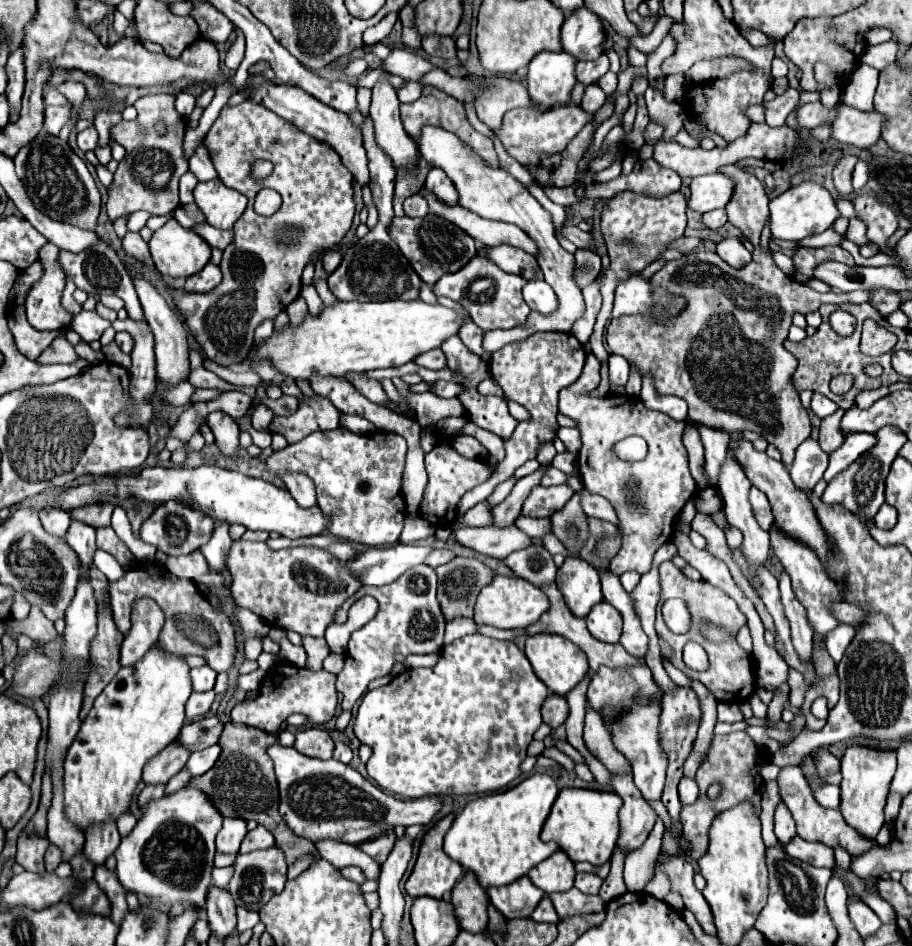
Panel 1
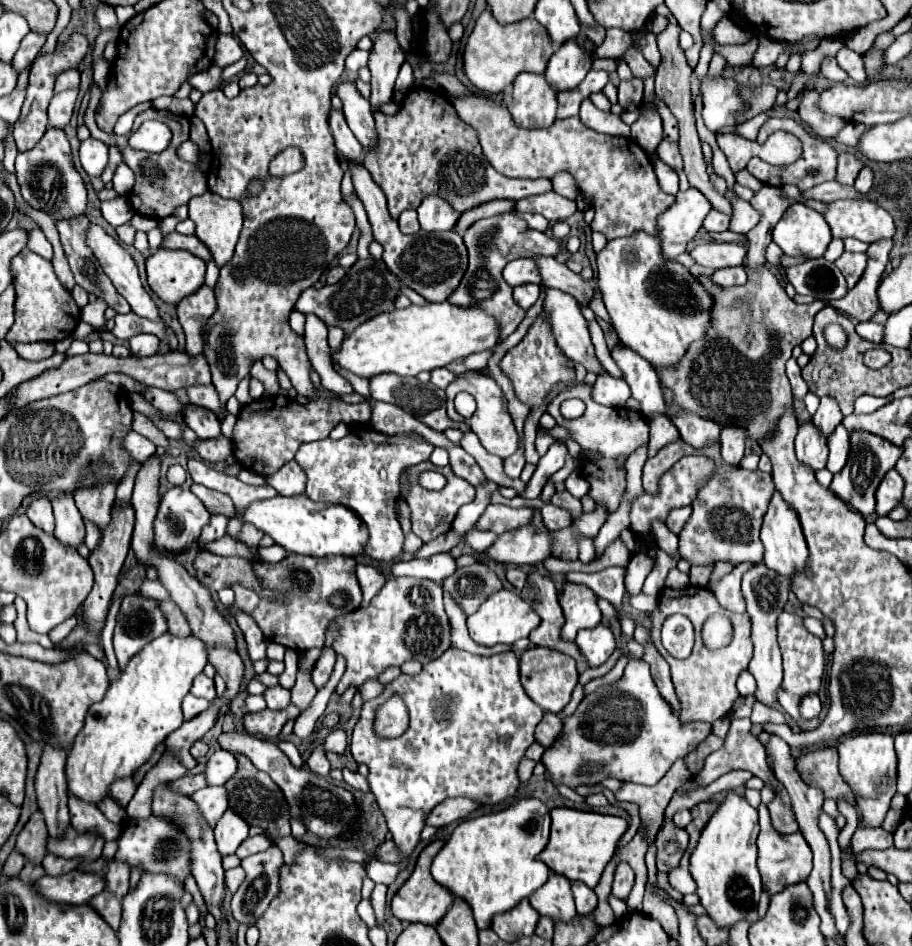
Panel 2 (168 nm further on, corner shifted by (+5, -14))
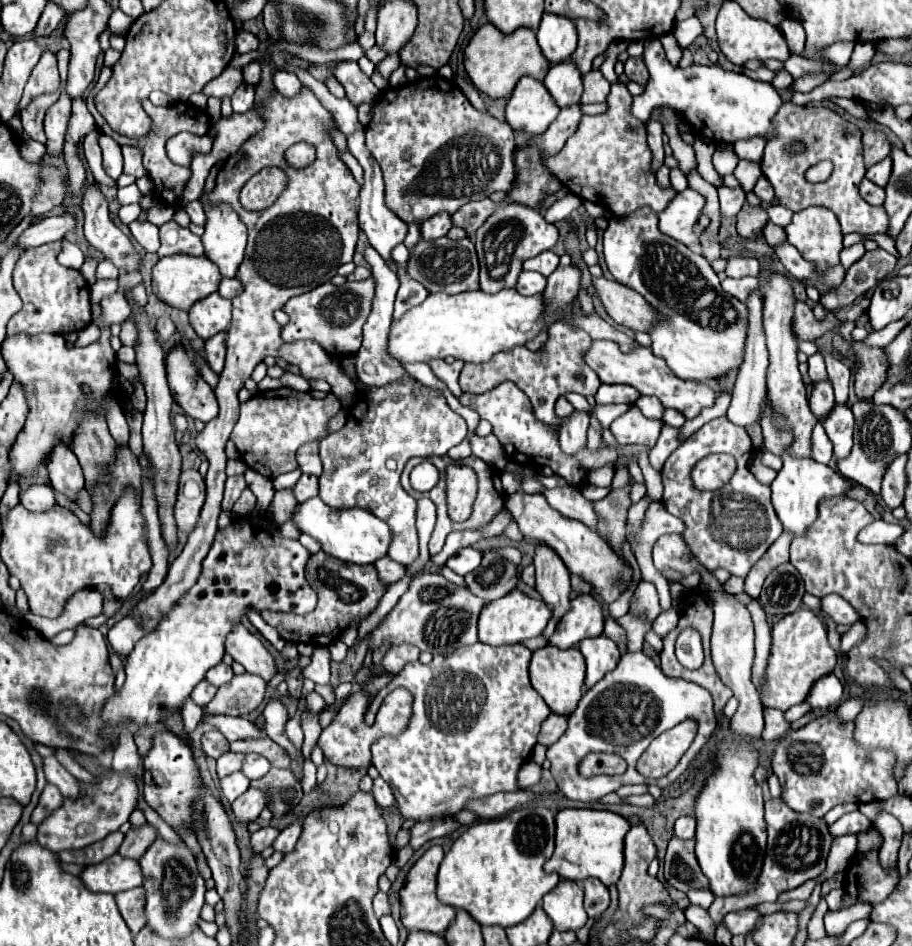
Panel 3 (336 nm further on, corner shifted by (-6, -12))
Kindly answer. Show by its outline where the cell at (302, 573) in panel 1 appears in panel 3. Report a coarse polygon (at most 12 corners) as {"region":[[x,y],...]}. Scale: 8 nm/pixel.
{"region":[[307,564],[317,608],[261,612],[287,642],[329,646],[365,620],[387,586],[373,564]]}

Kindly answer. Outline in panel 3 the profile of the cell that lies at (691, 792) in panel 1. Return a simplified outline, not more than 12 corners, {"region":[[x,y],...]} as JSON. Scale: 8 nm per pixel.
{"region":[[681,816],[673,834],[681,840],[693,840],[695,818]]}

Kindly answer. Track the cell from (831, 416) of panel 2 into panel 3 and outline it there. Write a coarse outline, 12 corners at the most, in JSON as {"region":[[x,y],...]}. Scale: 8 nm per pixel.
{"region":[[829,350],[823,354],[835,400],[845,404],[849,394],[851,370]]}

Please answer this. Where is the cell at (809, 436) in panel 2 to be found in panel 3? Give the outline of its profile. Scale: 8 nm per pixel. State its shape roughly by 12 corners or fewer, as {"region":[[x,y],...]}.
{"region":[[829,378],[813,384],[809,404],[819,420],[833,408]]}

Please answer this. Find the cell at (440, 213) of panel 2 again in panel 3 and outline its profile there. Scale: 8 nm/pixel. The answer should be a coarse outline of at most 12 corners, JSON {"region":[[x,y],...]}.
{"region":[[447,212],[421,224],[421,238],[431,242],[451,230]]}

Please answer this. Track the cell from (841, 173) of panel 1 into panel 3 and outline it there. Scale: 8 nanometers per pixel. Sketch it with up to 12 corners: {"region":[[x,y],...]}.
{"region":[[863,130],[865,166],[873,166],[891,152],[885,132]]}

